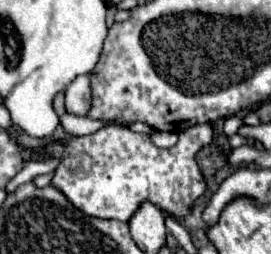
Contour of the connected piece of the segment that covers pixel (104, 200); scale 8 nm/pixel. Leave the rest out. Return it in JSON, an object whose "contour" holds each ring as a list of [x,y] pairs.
{"contour":[[[212,124],[182,130],[178,144],[170,150],[154,146],[150,134],[136,134],[126,126],[104,126],[90,136],[72,138],[66,144],[52,142],[44,152],[64,156],[52,186],[64,192],[76,208],[88,216],[128,222],[144,200],[150,200],[174,218],[188,216],[192,202],[206,190],[194,156],[208,142],[212,142]]]}

